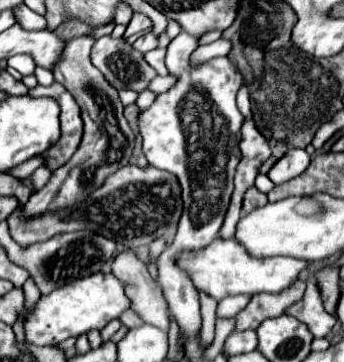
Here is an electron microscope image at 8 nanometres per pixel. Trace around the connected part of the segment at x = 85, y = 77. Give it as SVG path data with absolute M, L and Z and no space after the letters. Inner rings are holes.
M78 37L78 39L66 41L62 63L58 63L58 67L54 69L54 79L62 83L80 105L84 135L78 145L78 151L70 157L70 163L58 167L52 173L50 181L40 191L32 193L28 203L22 207L20 217L26 221L42 217L46 211L60 211L60 209L74 207L82 199L88 199L98 187L102 187L108 175L116 173L120 167L130 165L130 155L132 155L136 137L126 117L122 115L124 107L120 103L118 91L114 91L114 87L104 79L104 75L90 61L92 43L94 43L92 37L90 39Z

